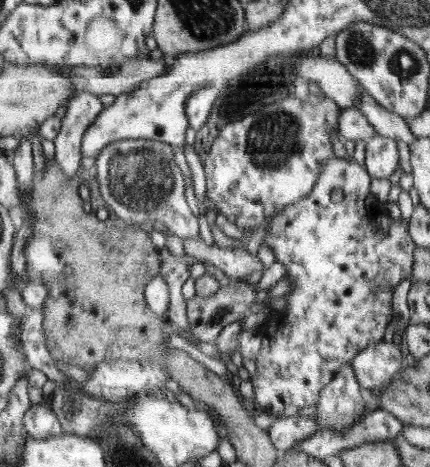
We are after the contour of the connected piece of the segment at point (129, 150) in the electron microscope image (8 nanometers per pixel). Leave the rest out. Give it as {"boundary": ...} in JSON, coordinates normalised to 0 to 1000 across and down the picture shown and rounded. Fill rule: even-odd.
{"boundary":[[[349,296],[256,304],[223,336],[223,385],[235,424],[270,465],[319,480],[372,473],[428,516],[435,507],[460,503],[465,493],[460,467],[449,460],[430,428],[428,375],[405,332],[402,313]]]}

